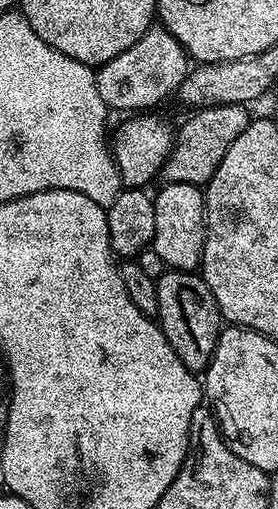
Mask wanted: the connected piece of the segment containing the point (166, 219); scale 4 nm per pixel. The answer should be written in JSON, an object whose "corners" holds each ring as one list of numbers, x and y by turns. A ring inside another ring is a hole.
{"corners":[[164,183,160,192,154,195,154,237,151,250,162,257,165,268,173,271,195,272,204,256,204,193,195,183]]}

